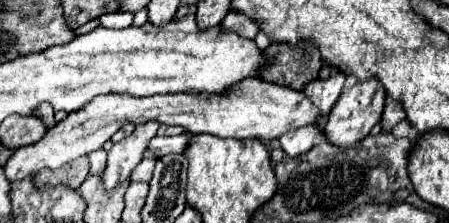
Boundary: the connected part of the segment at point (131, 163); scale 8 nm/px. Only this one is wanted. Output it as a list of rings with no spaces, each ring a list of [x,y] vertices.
[[[142,123],[136,125],[132,135],[112,145],[112,149],[108,151],[108,165],[102,173],[106,189],[114,189],[120,181],[130,177],[134,167],[140,163],[142,153],[148,147],[148,141],[156,135],[156,131],[158,131],[156,123]]]

